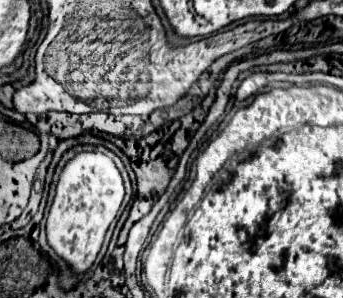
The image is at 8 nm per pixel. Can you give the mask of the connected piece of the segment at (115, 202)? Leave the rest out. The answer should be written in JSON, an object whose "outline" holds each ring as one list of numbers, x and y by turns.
{"outline":[[80,152,66,162,60,172,54,204,48,214,46,234,48,244,56,254,66,260,74,272,86,272,104,242,106,230,116,218,124,200,124,182,116,164,102,152]]}

